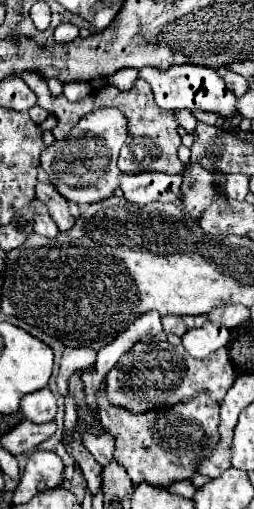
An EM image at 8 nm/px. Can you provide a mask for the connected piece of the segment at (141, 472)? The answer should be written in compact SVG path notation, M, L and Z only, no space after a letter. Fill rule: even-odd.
M106 381L98 387L98 423L104 431L114 435L116 461L124 465L134 485L144 479L156 487L168 487L176 481L192 479L198 473L198 463L210 457L218 445L218 423L220 423L220 403L212 401L208 395L198 395L186 403L176 403L174 407L164 407L158 411L134 413L126 407L118 407L108 401Z

